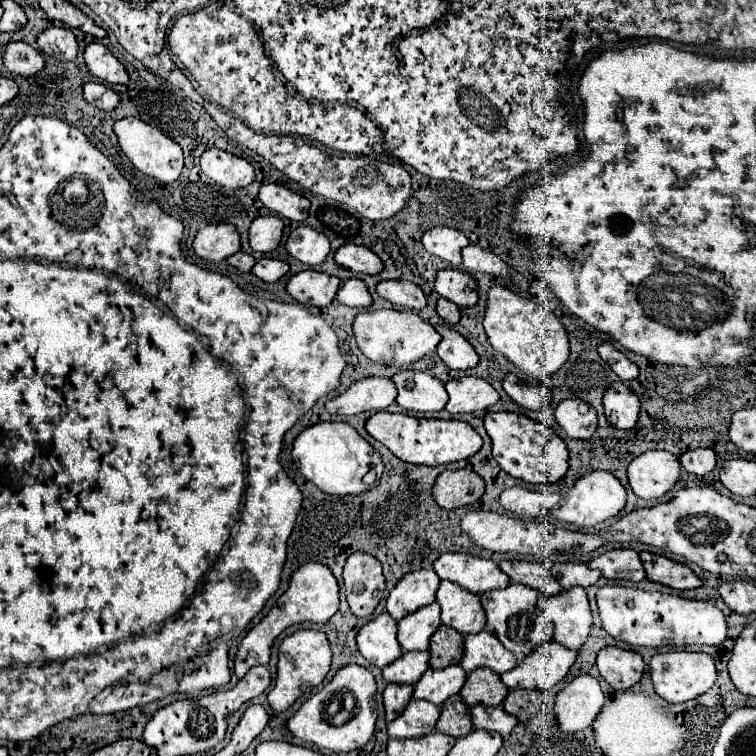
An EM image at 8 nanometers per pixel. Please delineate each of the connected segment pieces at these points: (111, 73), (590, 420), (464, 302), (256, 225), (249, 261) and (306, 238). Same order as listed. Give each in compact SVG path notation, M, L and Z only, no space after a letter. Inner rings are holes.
M92 42L92 44L86 46L84 60L86 60L86 66L88 66L90 74L96 76L102 82L108 82L108 84L128 84L128 80L130 80L126 68L100 42Z
M562 400L556 408L556 422L560 424L560 428L570 436L570 438L578 438L578 440L586 440L594 434L596 430L596 412L590 406L586 414L582 414L578 410L578 406L582 404L582 400Z
M440 270L436 274L436 286L434 290L442 296L448 298L450 302L466 308L466 306L474 306L478 302L478 286L476 280L466 274L466 272L458 272L458 270Z
M258 216L250 226L250 248L256 252L272 252L282 238L284 222L276 216Z
M236 252L236 254L228 256L228 264L234 266L234 268L238 268L238 270L242 270L242 272L250 272L252 266L254 266L254 262L256 260L250 254L246 254L246 252Z
M298 226L290 232L286 240L286 250L292 258L300 260L302 264L318 266L326 260L330 252L330 242L322 232L308 226Z

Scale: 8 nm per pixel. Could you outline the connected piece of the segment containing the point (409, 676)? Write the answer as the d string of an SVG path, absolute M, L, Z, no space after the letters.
M404 652L398 660L382 668L382 676L386 682L416 684L428 668L428 658L428 652Z

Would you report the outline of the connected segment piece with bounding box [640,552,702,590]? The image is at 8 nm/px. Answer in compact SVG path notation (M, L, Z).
M640 552L642 564L646 568L646 576L652 582L676 588L676 590L692 590L700 588L700 578L684 564L678 564L666 556L652 554L652 552Z

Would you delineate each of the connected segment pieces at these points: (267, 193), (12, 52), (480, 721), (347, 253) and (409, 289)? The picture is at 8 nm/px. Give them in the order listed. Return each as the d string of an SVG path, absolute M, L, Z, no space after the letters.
M280 184L262 186L260 200L268 210L272 210L292 222L304 222L308 218L308 208L310 208L308 198L304 198Z
M10 42L4 52L4 66L12 74L30 78L44 68L44 58L26 42Z
M474 706L472 708L472 724L474 728L498 732L502 738L510 736L512 728L518 724L516 716L504 712L502 706Z
M344 244L336 250L334 258L336 258L338 266L344 266L358 274L380 274L384 268L382 260L366 246Z
M384 280L378 282L376 292L392 302L394 306L410 308L410 310L422 310L426 306L424 292L414 284L414 282L404 282L404 280Z

